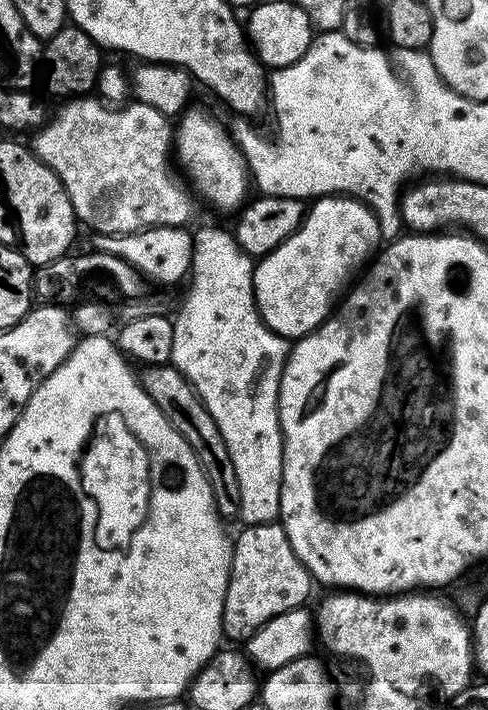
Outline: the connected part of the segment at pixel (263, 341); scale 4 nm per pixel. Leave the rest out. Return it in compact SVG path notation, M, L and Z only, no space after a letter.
M204 226L192 234L192 256L189 269L188 292L184 302L175 313L172 329L174 330L174 341L171 347L171 364L179 369L181 373L192 383L192 387L200 396L200 400L206 405L208 413L214 418L223 441L226 442L226 450L230 453L230 462L234 462L234 474L238 474L238 490L240 491L240 515L239 519L245 525L249 524L271 524L279 517L280 499L282 498L282 466L284 465L284 435L280 433L279 396L281 374L284 372L285 362L288 360L290 342L287 337L280 336L265 326L257 310L256 299L253 294L253 270L255 268L253 259L244 252L235 235L231 231L224 231L214 226Z

